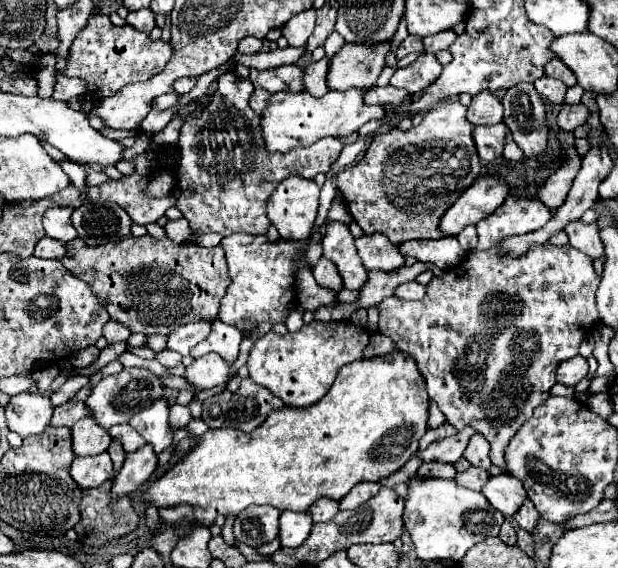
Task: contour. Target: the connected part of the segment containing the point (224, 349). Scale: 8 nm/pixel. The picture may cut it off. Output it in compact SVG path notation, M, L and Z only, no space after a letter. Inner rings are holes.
M214 319L210 335L202 343L198 343L190 353L194 357L200 357L200 355L204 355L204 351L214 351L216 345L218 345L218 355L224 361L234 363L236 357L238 357L240 343L242 343L242 333L238 333L236 327L226 325L226 323L218 321L218 319Z

